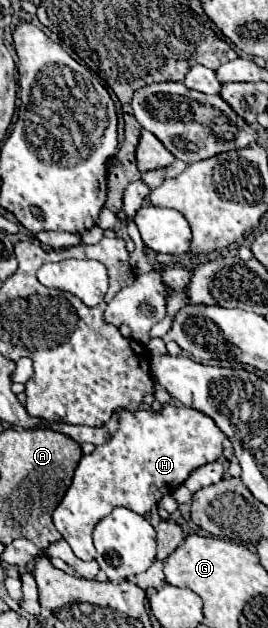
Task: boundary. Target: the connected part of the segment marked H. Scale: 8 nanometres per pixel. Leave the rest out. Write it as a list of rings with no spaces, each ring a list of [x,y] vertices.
[[[163,404],[161,412],[123,410],[119,414],[119,428],[111,440],[81,458],[65,498],[53,512],[55,528],[77,558],[93,560],[93,528],[101,518],[119,506],[147,516],[159,500],[165,494],[173,494],[191,472],[219,460],[225,438],[213,418],[189,406]]]

